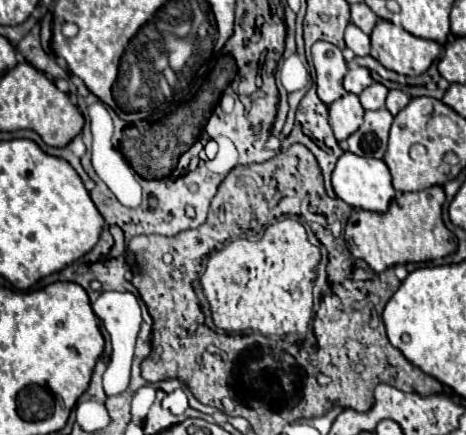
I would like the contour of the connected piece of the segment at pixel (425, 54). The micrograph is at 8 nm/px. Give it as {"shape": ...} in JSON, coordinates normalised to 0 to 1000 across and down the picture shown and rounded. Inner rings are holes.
{"shape":[[[811,46],[794,78],[798,129],[833,161],[867,175],[901,175],[944,129],[944,101],[884,83],[863,60]]]}

